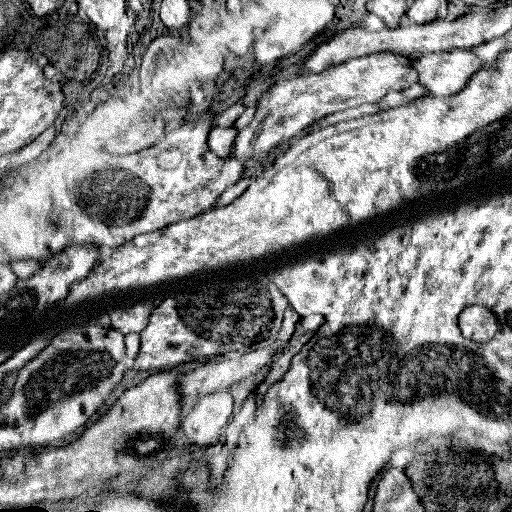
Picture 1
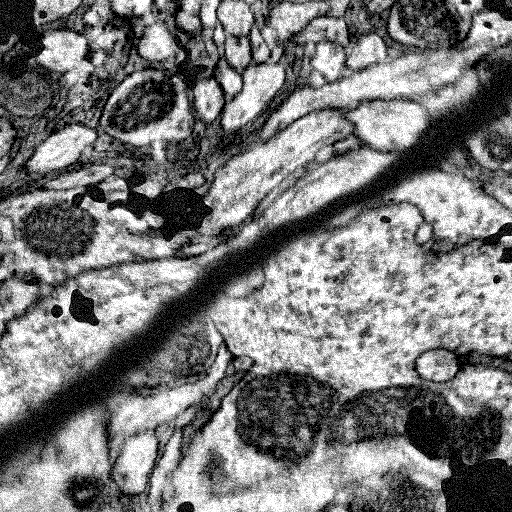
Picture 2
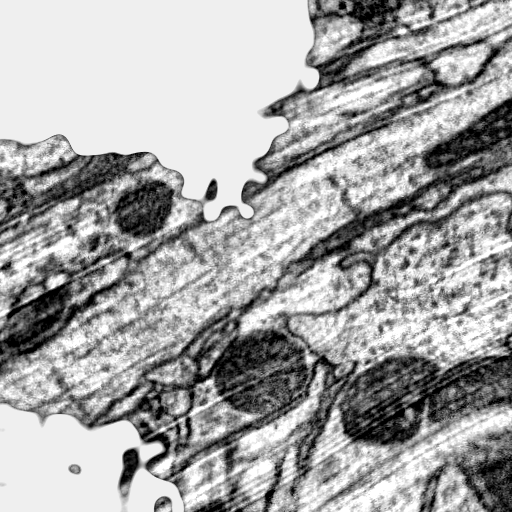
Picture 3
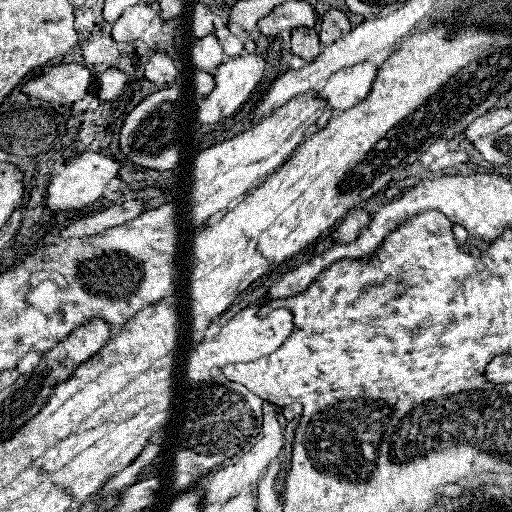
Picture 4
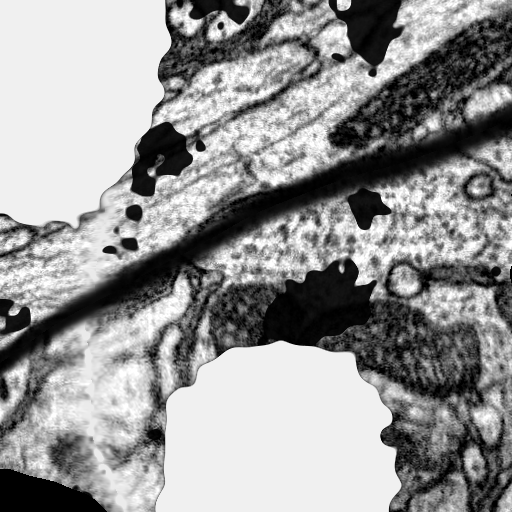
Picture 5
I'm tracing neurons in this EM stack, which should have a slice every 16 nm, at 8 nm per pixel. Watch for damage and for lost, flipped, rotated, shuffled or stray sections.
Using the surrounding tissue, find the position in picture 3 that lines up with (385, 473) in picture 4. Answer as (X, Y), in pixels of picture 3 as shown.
(424, 430)

